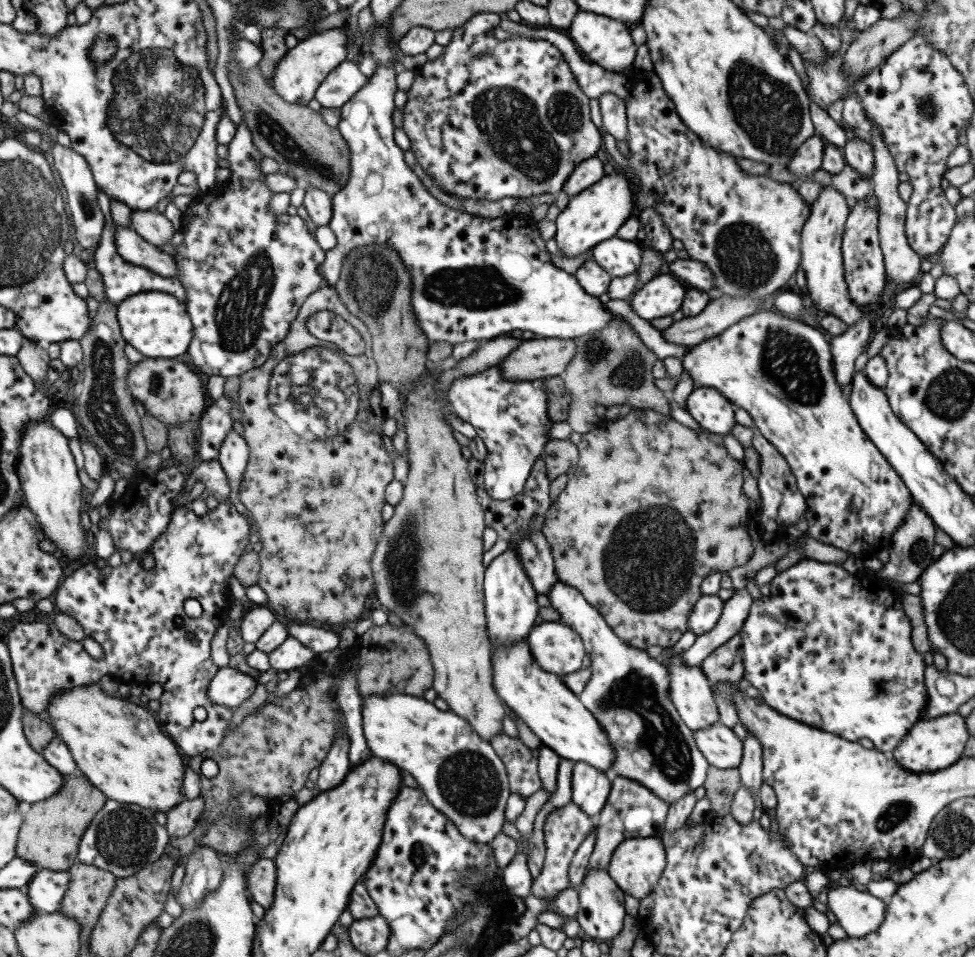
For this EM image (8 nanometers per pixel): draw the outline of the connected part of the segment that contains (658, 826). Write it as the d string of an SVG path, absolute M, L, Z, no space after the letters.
M623 776L611 777L611 791L607 798L606 804L597 816L597 828L595 836L595 845L592 854L589 856L589 865L585 876L588 876L588 871L592 869L602 869L606 871L608 863L612 858L614 850L617 846L629 838L646 838L657 837L664 831L664 823L666 822L669 804L658 798L649 788L642 786L639 782L624 778Z

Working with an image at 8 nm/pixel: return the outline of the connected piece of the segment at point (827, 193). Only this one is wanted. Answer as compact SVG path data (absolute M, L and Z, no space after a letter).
M822 187L818 199L811 204L810 216L802 229L800 268L805 272L806 289L802 293L806 301L851 325L861 319L862 313L848 292L841 249L844 227L851 211L849 202L835 188Z

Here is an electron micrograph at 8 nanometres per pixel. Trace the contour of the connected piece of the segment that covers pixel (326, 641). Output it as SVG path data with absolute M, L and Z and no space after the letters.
M291 622L286 625L289 636L293 636L304 646L315 652L316 656L322 652L330 652L338 647L340 642L339 633L331 630L305 625L301 622Z

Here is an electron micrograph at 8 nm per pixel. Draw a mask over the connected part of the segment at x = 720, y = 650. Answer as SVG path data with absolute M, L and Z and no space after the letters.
M740 632L736 633L701 662L700 668L712 684L722 681L740 683L743 680L745 664L742 641Z

